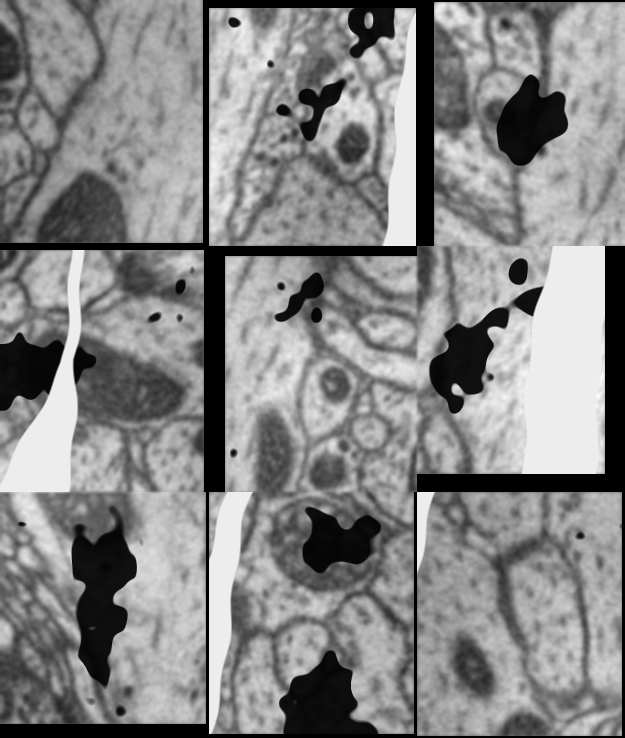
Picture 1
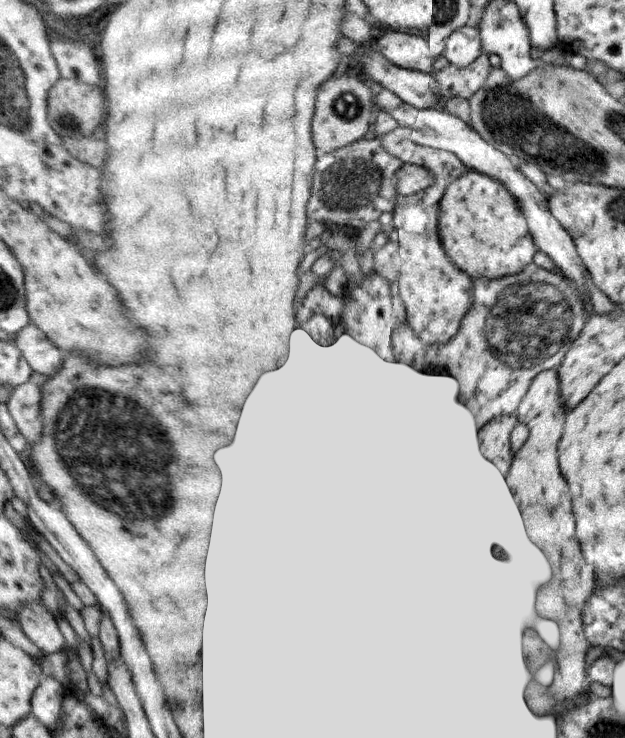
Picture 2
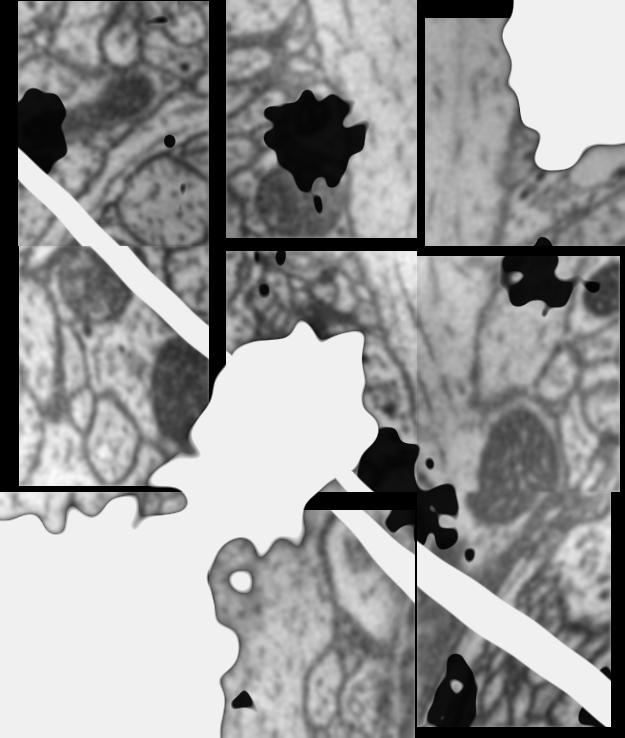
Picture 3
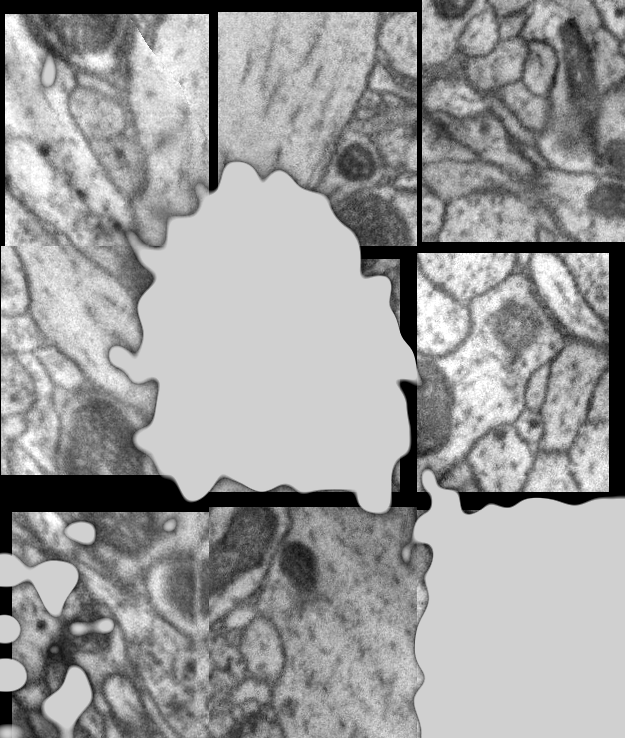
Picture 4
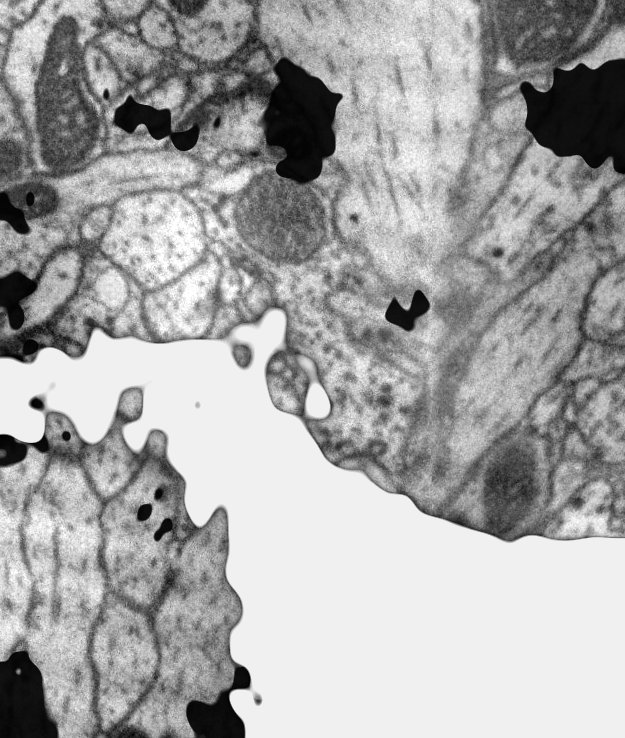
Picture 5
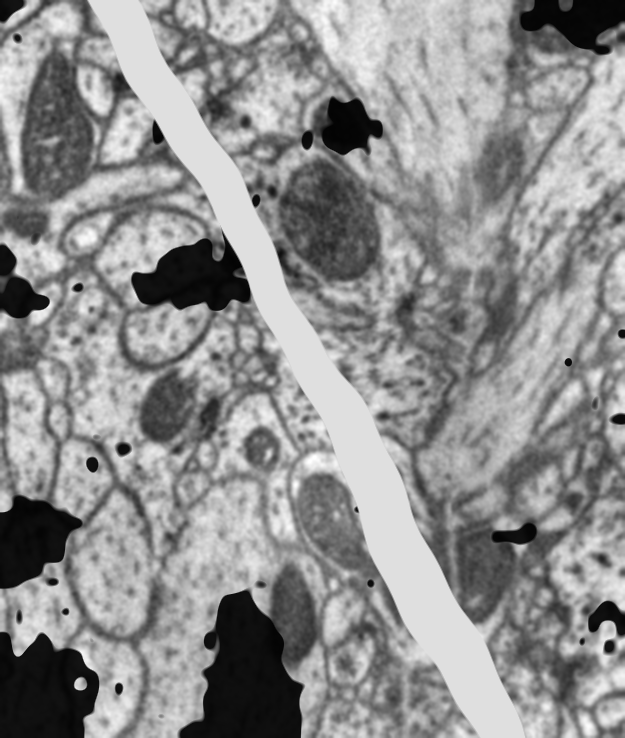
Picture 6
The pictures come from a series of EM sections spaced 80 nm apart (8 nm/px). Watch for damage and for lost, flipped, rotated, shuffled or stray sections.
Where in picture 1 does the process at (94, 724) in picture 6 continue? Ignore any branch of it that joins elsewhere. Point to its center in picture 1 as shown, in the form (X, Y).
(547, 607)

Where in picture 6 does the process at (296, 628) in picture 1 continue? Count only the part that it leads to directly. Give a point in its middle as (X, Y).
(82, 480)

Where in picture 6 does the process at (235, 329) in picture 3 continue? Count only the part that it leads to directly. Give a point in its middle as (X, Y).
(153, 419)

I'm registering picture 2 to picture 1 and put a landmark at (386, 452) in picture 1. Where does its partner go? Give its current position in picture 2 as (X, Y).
(410, 196)

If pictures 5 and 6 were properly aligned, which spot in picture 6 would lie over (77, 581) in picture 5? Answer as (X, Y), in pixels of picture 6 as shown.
(52, 601)

